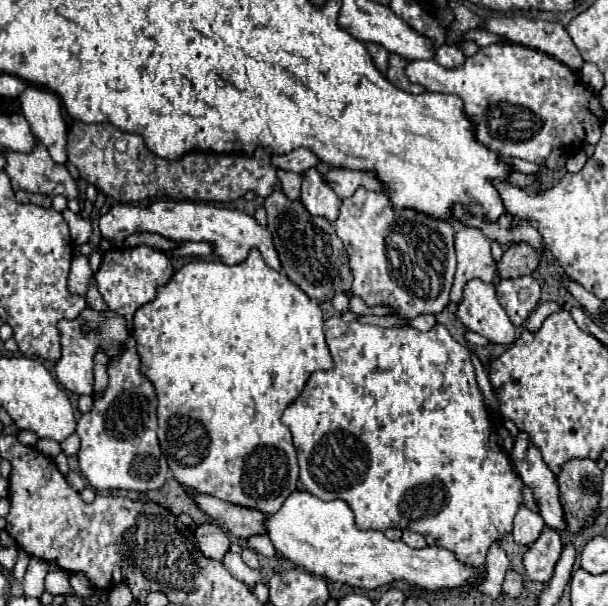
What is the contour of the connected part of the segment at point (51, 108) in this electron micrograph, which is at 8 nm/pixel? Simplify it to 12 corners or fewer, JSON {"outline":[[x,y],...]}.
{"outline":[[26,87],[20,103],[34,137],[64,165],[68,129],[60,97]]}

